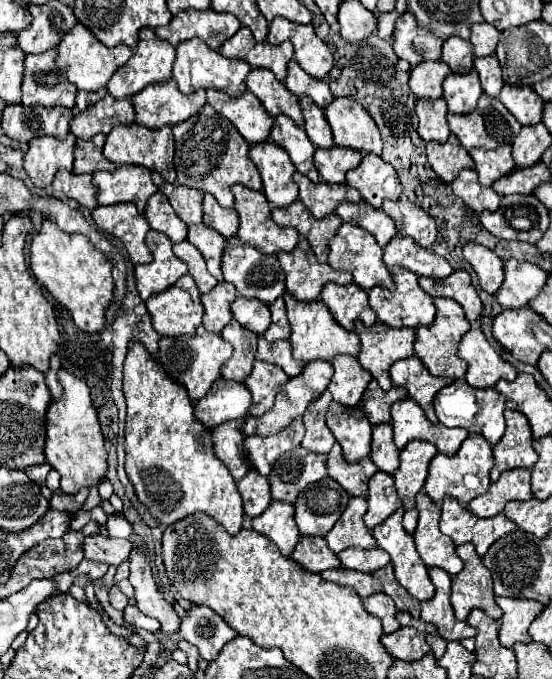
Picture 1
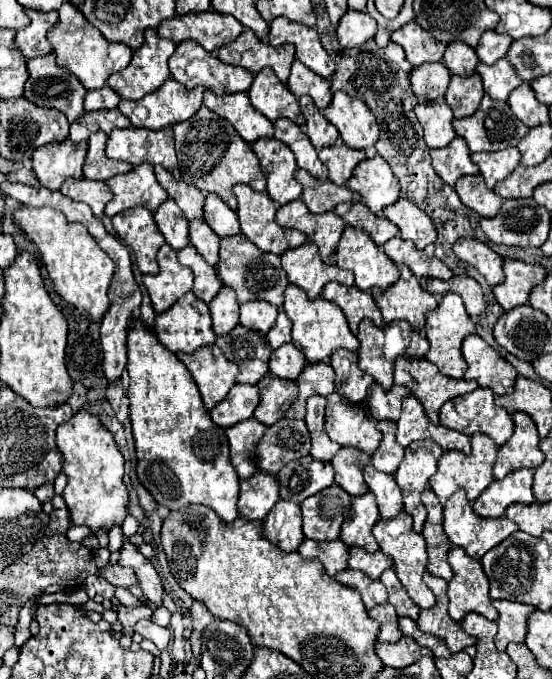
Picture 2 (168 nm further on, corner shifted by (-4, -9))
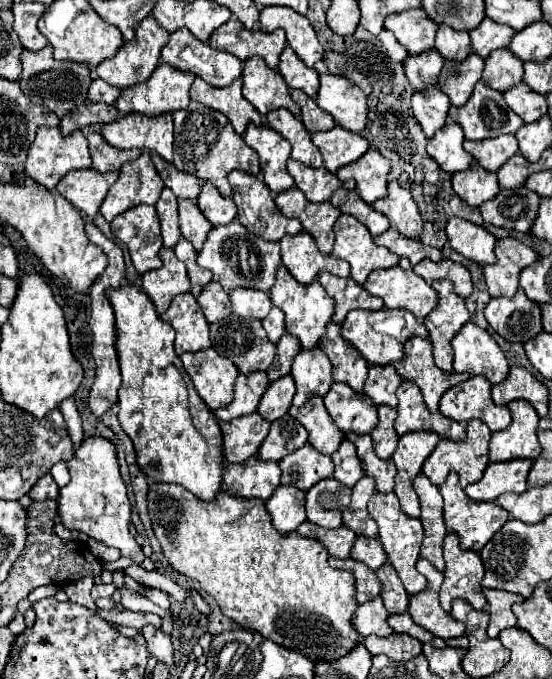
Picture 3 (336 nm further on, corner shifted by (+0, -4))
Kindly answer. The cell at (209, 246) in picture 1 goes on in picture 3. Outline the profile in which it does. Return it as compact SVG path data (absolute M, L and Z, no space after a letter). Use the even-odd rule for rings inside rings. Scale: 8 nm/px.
M178 199L178 215L180 215L178 221L180 221L182 237L188 239L196 251L200 251L212 225L208 223L208 219L202 215L202 211L198 209L198 205L194 201Z

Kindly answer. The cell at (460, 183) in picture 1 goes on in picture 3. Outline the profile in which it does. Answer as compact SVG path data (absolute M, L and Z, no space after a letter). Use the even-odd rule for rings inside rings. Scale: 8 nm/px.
M472 161L468 169L452 175L452 189L468 205L480 207L484 201L498 195L500 185L498 185L496 173L488 173L482 165Z

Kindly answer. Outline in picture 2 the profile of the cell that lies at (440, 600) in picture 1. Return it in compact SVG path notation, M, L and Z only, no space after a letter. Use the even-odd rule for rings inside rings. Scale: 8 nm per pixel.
M428 572L424 574L424 582L436 594L436 604L432 608L420 612L418 628L426 634L434 634L434 636L442 638L448 644L450 652L460 652L466 646L474 646L476 638L466 634L462 630L462 626L448 616L448 582L442 578L436 578Z

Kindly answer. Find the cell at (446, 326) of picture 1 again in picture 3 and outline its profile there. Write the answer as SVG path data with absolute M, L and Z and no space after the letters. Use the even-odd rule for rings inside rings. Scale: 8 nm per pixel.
M448 279L434 281L432 287L438 291L440 301L436 309L426 315L424 325L430 333L430 341L434 345L434 361L442 371L452 371L452 339L460 331L460 327L470 321L470 313L464 305L464 299L456 295L454 285Z

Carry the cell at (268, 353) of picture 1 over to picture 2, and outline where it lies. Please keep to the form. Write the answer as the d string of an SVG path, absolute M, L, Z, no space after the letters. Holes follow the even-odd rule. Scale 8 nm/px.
M284 344L272 352L268 366L270 374L286 380L296 380L306 366L306 358L294 344Z

